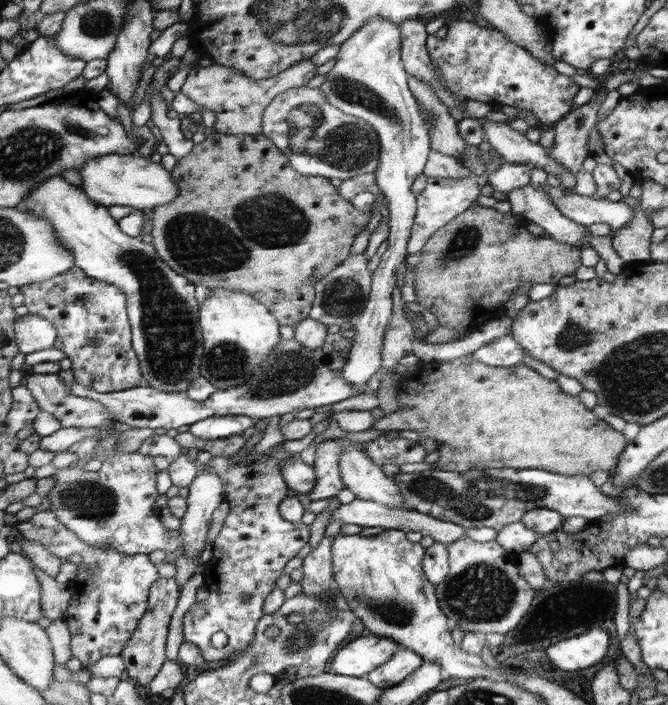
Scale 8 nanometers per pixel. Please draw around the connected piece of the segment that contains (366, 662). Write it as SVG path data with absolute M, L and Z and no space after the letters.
M356 635L337 652L327 670L342 676L366 677L369 672L389 662L401 647L401 644L389 638Z

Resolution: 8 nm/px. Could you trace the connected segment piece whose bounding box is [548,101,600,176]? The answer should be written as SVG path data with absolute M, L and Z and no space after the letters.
M596 101L575 106L556 126L554 145L549 156L557 160L558 164L565 166L573 176L583 168L590 151L588 151L588 134L597 123L597 110L600 104Z

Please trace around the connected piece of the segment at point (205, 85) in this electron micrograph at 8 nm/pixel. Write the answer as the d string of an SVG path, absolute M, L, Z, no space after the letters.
M311 60L298 62L294 67L264 80L250 80L244 74L238 74L234 68L220 66L203 61L201 66L193 68L181 87L181 93L204 108L215 112L217 121L215 130L229 135L258 135L264 129L265 108L277 98L281 92L291 88L306 86L317 76L317 67Z

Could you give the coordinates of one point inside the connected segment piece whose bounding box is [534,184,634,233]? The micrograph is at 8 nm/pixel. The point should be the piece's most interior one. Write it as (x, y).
(585, 210)

